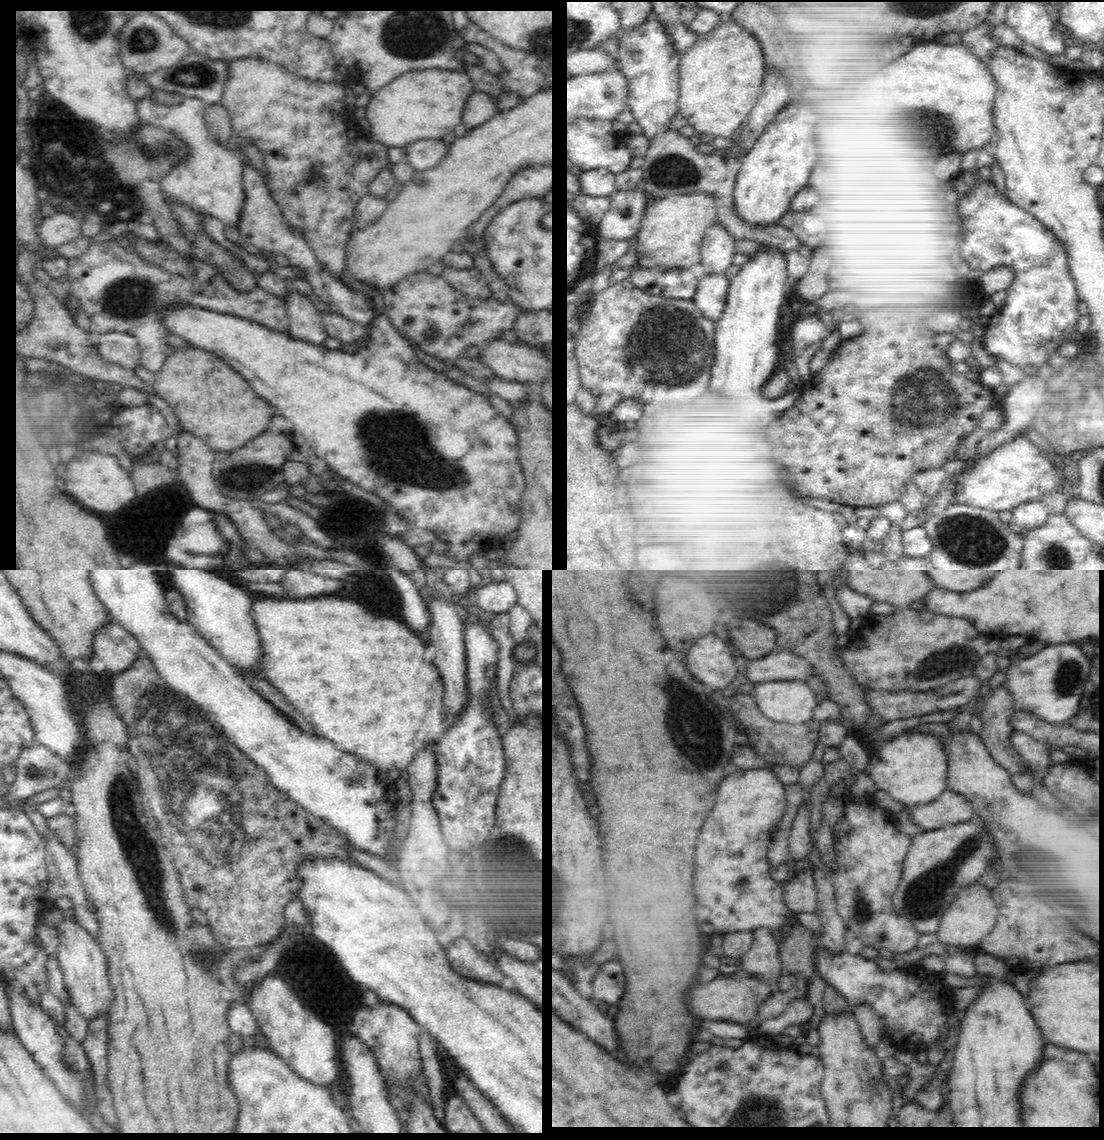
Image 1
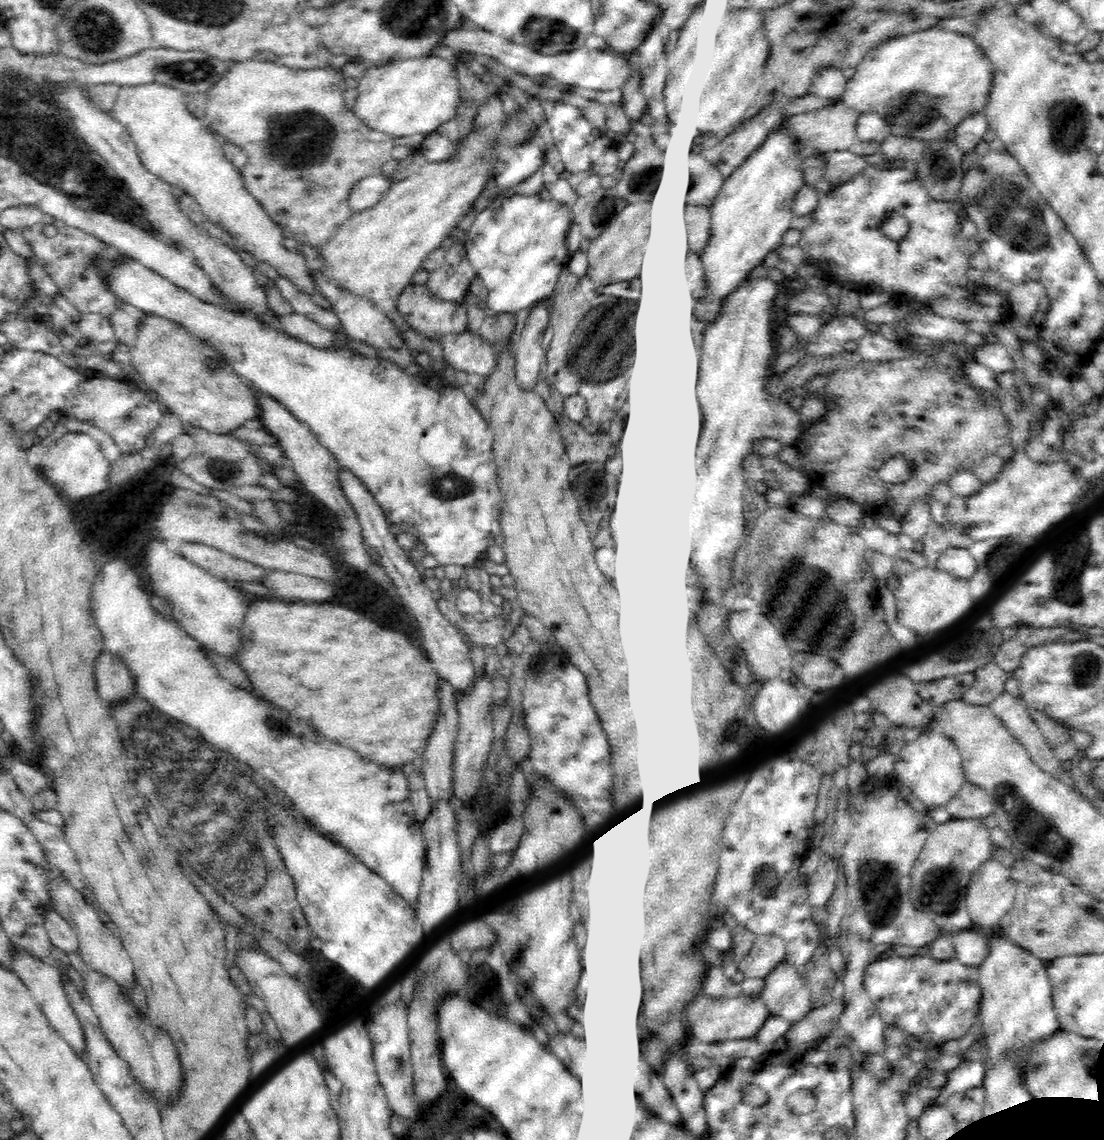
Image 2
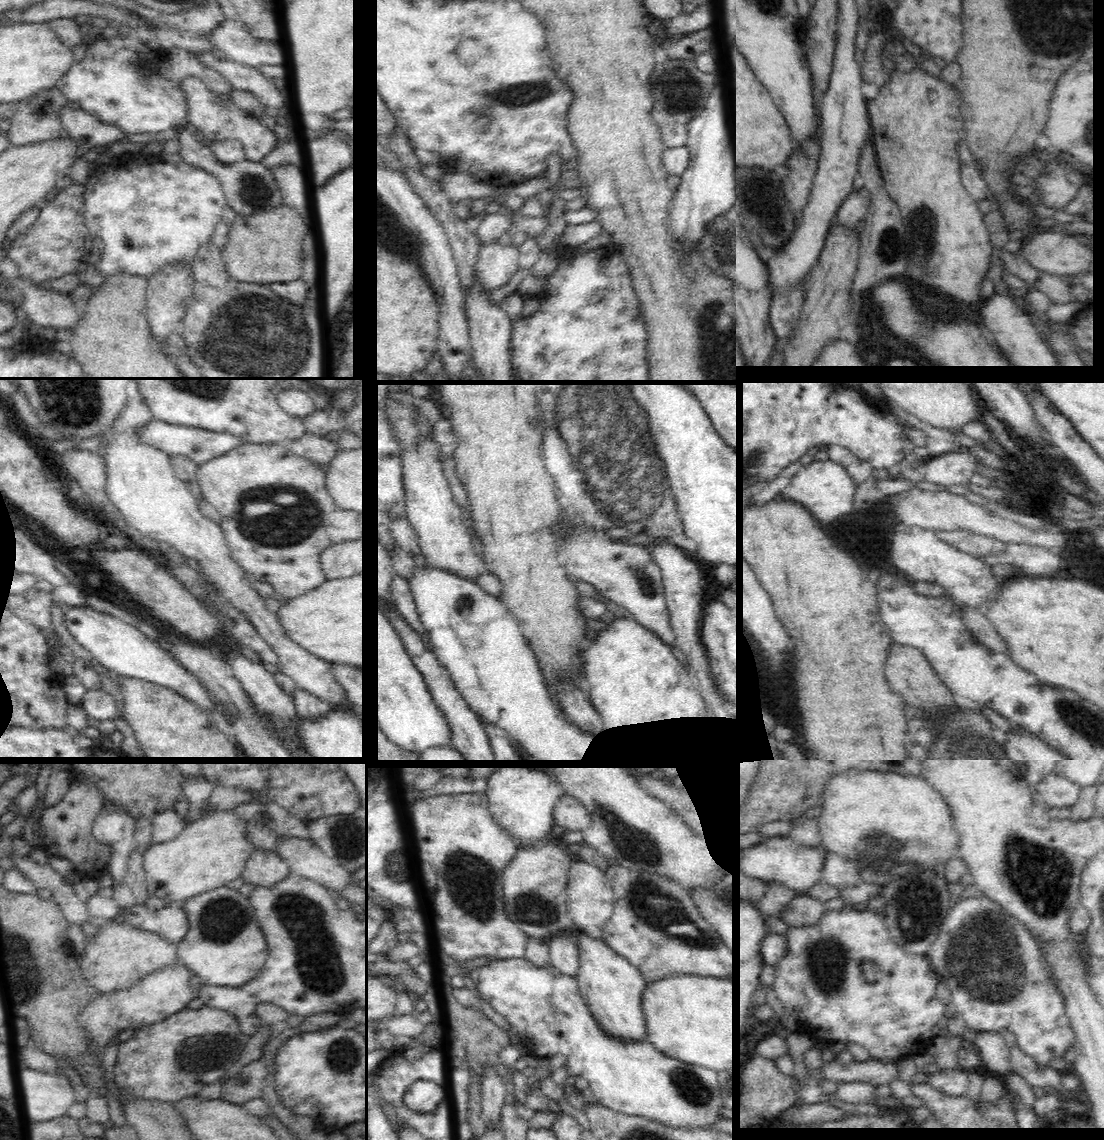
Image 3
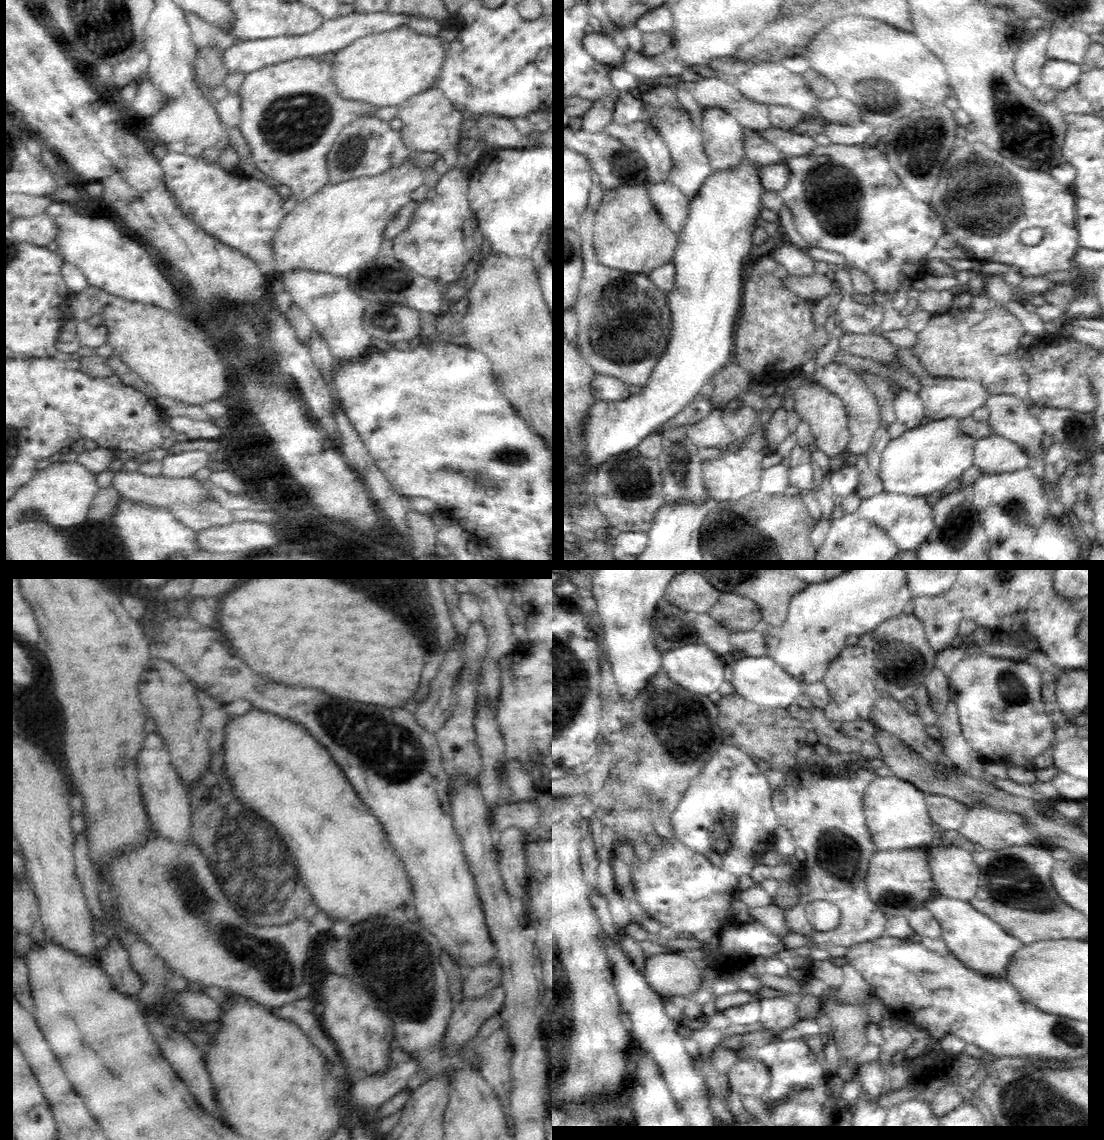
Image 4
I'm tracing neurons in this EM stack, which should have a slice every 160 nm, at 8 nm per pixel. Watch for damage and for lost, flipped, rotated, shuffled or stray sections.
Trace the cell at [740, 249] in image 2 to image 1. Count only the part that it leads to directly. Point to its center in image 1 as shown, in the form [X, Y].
[779, 165]

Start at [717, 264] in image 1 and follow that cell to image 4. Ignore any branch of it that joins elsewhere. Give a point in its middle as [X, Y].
[644, 139]

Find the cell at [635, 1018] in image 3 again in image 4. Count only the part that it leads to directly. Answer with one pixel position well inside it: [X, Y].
[980, 942]

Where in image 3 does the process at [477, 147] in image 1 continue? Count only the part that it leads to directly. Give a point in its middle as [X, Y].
[345, 622]

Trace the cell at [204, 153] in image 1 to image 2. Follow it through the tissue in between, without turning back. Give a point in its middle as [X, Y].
[178, 152]

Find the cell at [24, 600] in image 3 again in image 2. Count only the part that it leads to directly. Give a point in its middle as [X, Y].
[67, 258]

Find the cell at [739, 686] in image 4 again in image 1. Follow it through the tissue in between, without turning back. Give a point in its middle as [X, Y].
[783, 701]

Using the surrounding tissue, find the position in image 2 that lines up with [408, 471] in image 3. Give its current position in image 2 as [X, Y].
[25, 844]

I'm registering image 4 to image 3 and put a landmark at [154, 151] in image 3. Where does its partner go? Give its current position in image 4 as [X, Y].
[523, 141]

